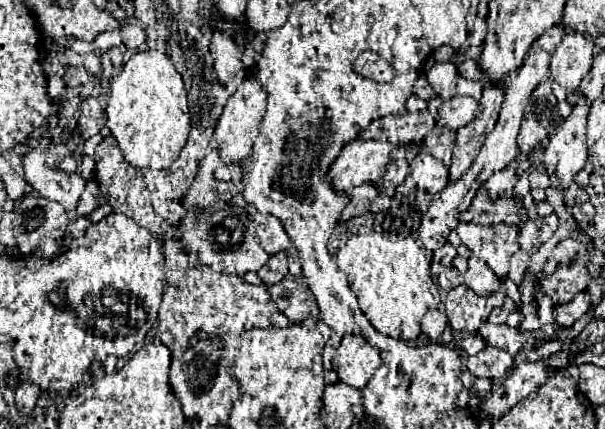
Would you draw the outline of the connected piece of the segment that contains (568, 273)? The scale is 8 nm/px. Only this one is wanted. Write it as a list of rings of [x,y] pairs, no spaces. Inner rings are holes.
[[[572,263],[572,267],[558,267],[558,271],[540,279],[540,287],[554,303],[566,303],[576,291],[586,287],[586,271],[580,263]]]

